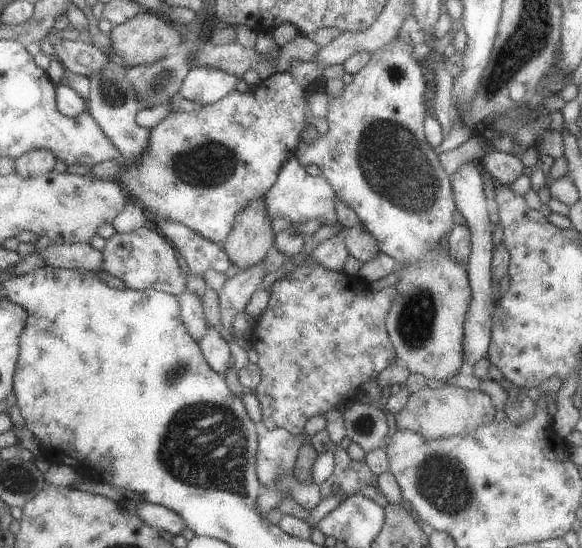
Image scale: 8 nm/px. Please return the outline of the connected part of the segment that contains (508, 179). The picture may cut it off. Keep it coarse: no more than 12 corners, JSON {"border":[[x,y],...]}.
{"border":[[492,148],[482,167],[494,181],[512,184],[524,173],[514,156]]}

